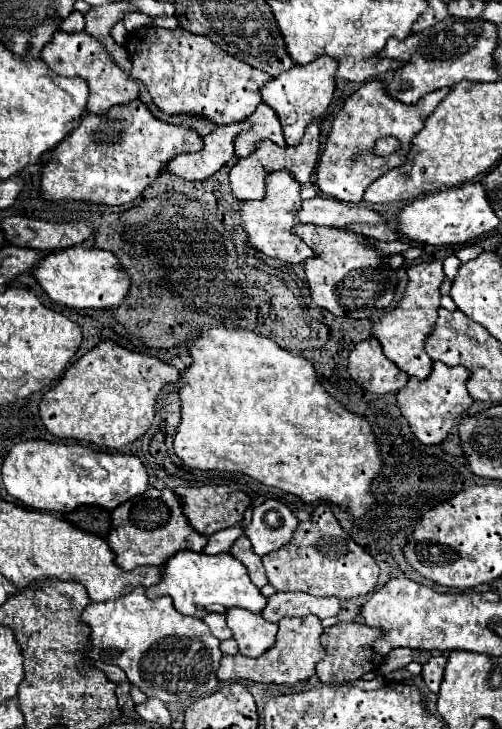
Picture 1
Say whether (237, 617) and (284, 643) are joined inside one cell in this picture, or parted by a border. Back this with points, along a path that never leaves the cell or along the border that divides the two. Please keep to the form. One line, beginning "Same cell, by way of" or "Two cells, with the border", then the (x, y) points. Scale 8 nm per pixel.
Two cells, with the border (238, 653), (250, 657), (264, 654), (275, 643), (278, 623)

